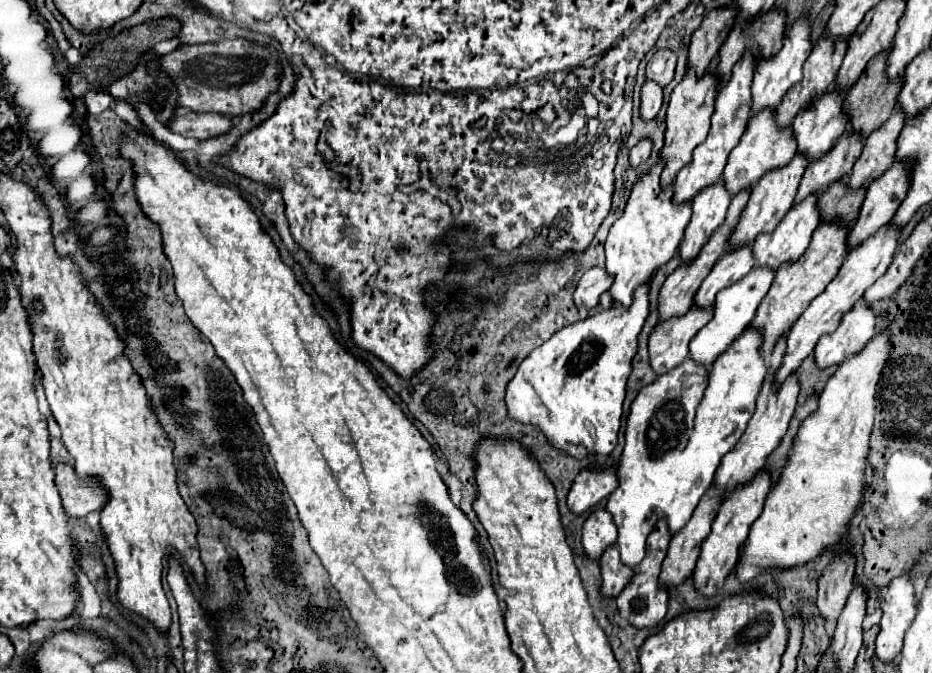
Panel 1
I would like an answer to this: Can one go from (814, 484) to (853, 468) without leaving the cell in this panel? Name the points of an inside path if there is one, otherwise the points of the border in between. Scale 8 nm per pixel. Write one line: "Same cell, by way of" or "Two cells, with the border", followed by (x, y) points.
Same cell, by way of (834, 475)

